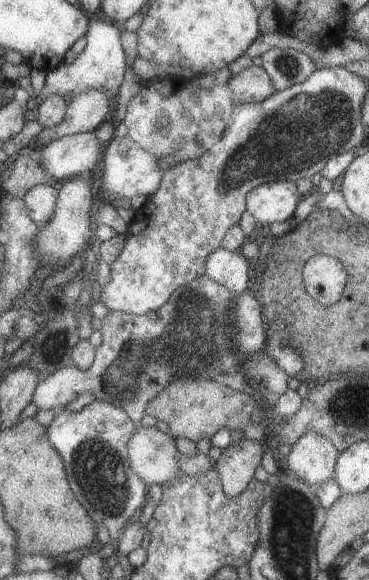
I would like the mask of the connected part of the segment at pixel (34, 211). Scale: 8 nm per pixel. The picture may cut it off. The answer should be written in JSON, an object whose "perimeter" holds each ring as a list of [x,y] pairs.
{"perimeter":[[[38,184],[31,187],[22,198],[27,217],[35,224],[49,223],[55,211],[57,195],[57,185]]]}

